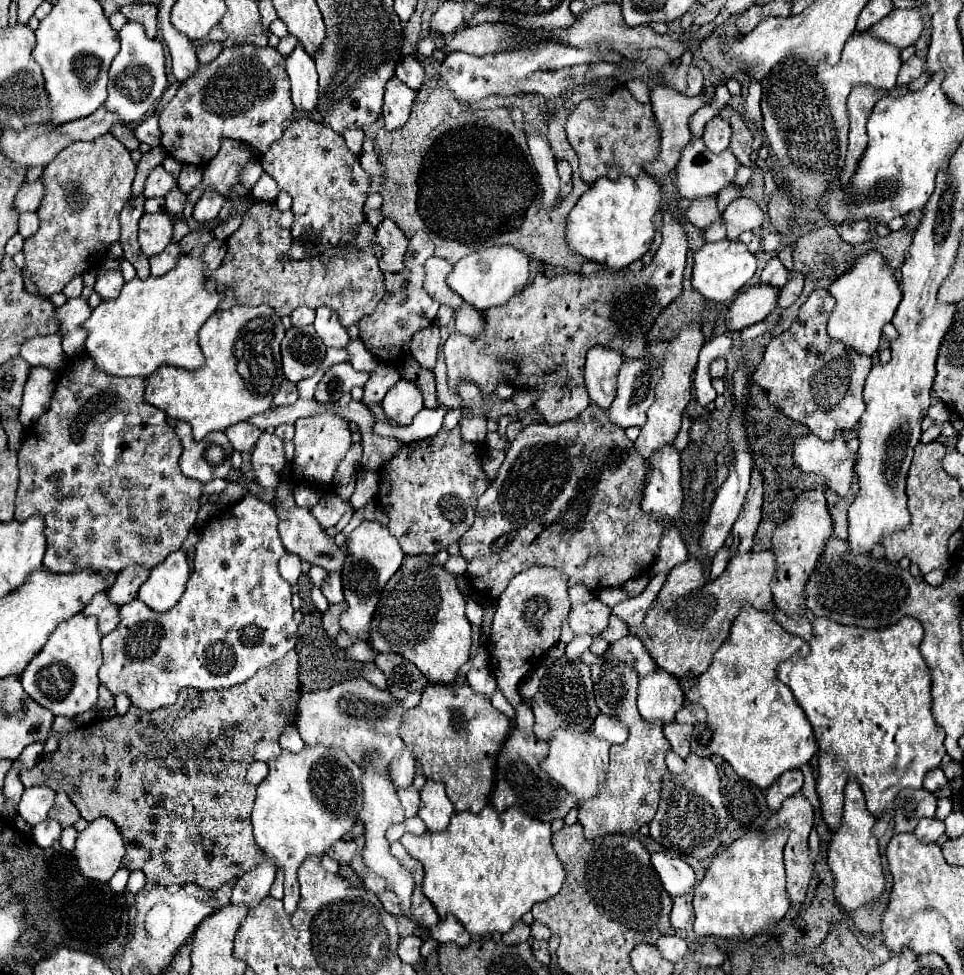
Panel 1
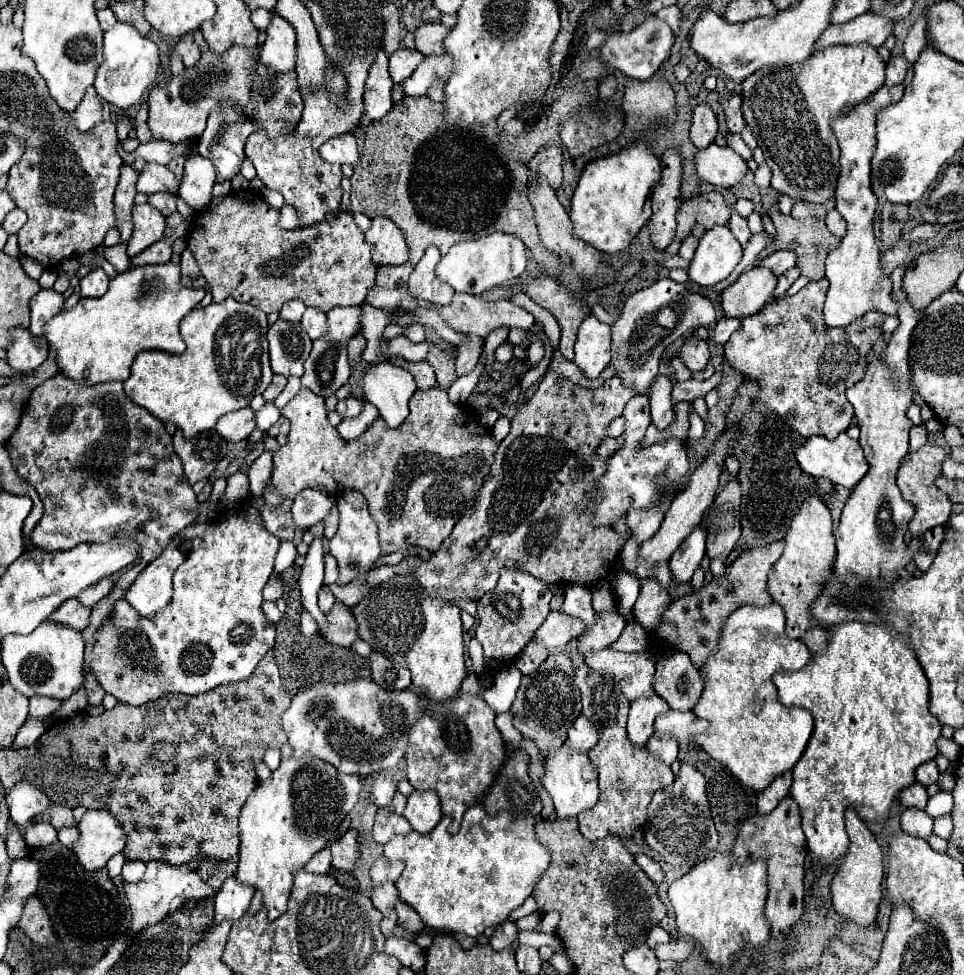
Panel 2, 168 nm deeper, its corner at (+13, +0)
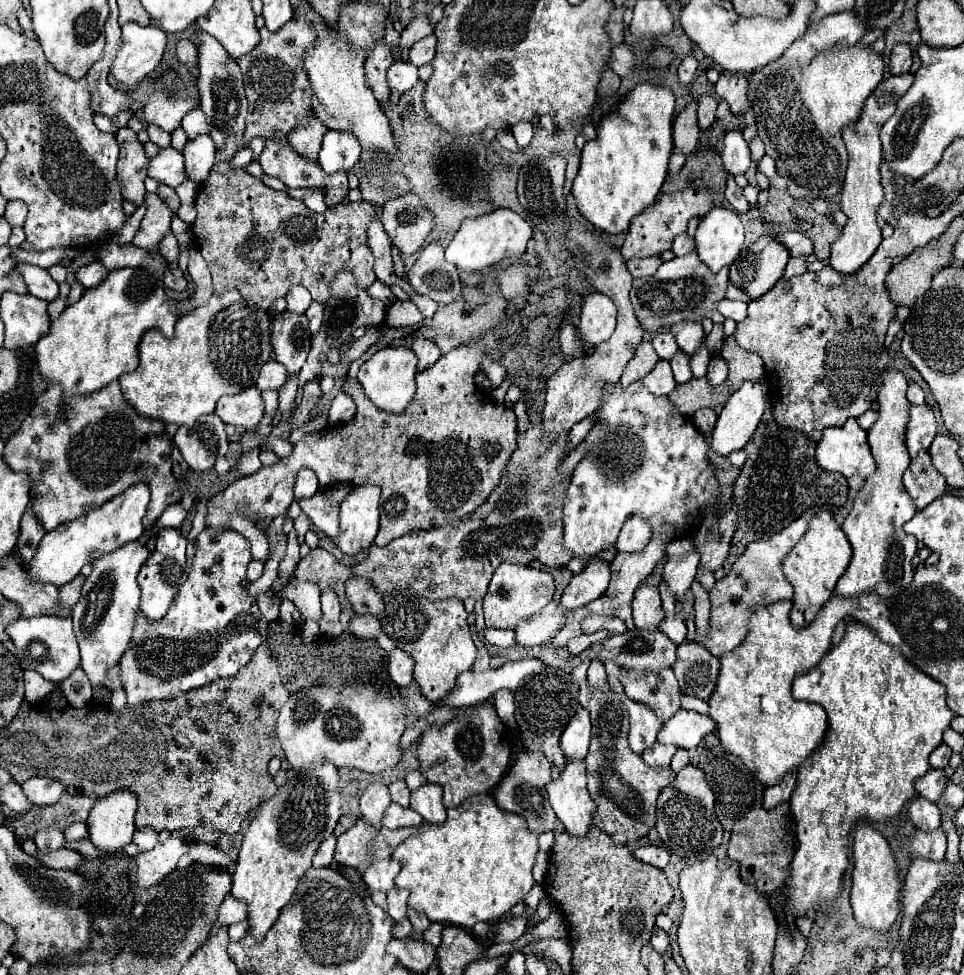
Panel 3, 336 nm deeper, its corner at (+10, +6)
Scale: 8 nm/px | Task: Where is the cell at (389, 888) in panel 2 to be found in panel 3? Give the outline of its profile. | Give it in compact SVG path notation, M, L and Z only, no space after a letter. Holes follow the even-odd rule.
M393 889L387 895L387 911L395 921L401 921L407 917L407 897L409 891L407 889Z

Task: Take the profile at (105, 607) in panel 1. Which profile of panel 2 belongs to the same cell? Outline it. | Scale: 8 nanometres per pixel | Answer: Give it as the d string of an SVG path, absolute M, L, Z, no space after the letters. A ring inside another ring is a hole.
M68 599L66 603L62 603L58 607L58 611L54 611L54 615L50 615L48 621L56 621L62 625L68 625L76 631L84 631L90 625L90 609L80 605L76 599Z

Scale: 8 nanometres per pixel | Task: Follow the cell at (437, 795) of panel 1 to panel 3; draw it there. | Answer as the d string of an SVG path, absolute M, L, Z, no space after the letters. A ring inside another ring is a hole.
M427 783L411 793L411 809L417 811L427 823L443 823L447 819L447 809L441 803L443 789L439 785Z

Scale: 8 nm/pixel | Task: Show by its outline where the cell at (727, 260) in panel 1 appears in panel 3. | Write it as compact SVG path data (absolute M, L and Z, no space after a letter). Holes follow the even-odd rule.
M713 207L695 231L695 251L711 271L731 265L743 245L743 223L739 215L725 207Z

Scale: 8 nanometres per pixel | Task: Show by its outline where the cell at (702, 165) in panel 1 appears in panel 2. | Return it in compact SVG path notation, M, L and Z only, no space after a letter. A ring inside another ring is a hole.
M716 143L694 155L694 169L700 181L718 187L734 187L748 171L746 161L738 153L728 145L720 147Z

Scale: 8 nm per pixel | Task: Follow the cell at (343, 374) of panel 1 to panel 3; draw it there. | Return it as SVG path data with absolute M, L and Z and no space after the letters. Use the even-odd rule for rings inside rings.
M341 269L341 273L337 277L333 277L331 297L329 297L329 301L325 301L325 321L323 321L317 337L313 337L311 351L305 359L305 365L299 371L299 387L303 387L307 381L313 381L313 379L321 377L319 355L327 355L329 349L345 349L349 339L353 341L353 337L351 337L353 329L367 327L369 323L379 325L383 319L385 319L385 303L369 297L367 291L357 285L353 273L349 273L347 269Z

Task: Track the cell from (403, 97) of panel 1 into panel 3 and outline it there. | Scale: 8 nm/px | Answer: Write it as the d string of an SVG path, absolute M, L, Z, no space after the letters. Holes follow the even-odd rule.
M377 41L375 49L369 53L369 57L365 61L365 77L367 77L369 87L375 93L377 101L381 101L381 103L385 103L389 99L389 85L387 85L385 73L391 63L393 63L391 49L383 41Z

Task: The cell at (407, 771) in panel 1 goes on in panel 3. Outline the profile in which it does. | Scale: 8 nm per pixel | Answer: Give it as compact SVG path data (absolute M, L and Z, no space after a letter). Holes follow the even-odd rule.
M371 783L361 795L361 819L373 827L381 827L381 817L391 803L391 795L387 785Z

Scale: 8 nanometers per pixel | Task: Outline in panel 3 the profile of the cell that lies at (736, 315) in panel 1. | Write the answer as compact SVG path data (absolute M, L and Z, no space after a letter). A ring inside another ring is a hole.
M765 233L739 253L737 261L731 265L729 279L751 299L757 299L781 279L789 257L785 245Z

